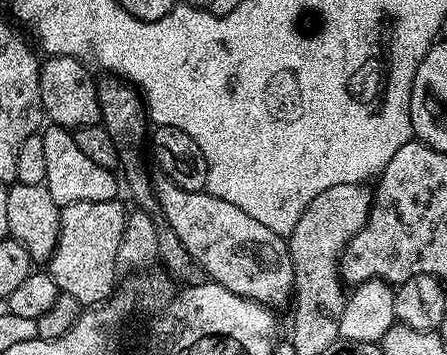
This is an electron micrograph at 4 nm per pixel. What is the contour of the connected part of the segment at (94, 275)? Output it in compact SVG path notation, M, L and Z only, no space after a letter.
M119 199L106 202L74 202L60 209L60 233L54 246L54 254L46 261L46 271L52 275L63 295L78 298L81 306L99 306L117 291L116 272L118 273L118 242L122 242L126 208Z

